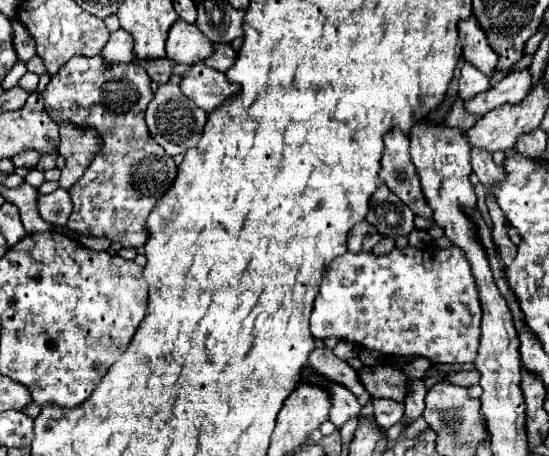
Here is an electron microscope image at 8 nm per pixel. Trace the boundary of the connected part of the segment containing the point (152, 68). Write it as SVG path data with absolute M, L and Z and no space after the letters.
M156 58L156 60L134 60L136 64L140 64L146 72L148 72L148 76L154 80L154 82L158 82L158 84L164 84L164 82L168 82L168 78L170 78L170 72L172 72L172 62L170 60L166 60L166 58Z

